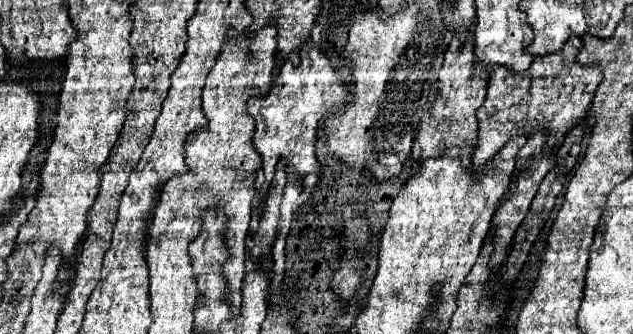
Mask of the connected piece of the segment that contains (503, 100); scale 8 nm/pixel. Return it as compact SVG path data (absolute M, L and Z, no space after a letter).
M571 35L569 41L557 53L535 55L527 71L517 73L505 65L497 65L491 71L487 99L477 109L479 121L479 141L473 151L473 167L487 163L513 135L547 129L549 147L563 143L565 133L585 119L591 105L593 93L603 79L603 69L599 65L581 65L575 57L583 41L579 35Z

